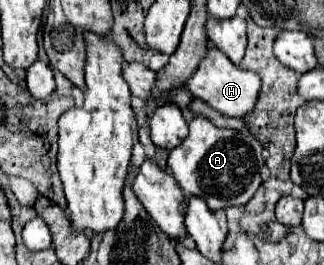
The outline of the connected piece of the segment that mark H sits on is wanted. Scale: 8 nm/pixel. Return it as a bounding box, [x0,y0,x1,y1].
[186,46,260,118]

